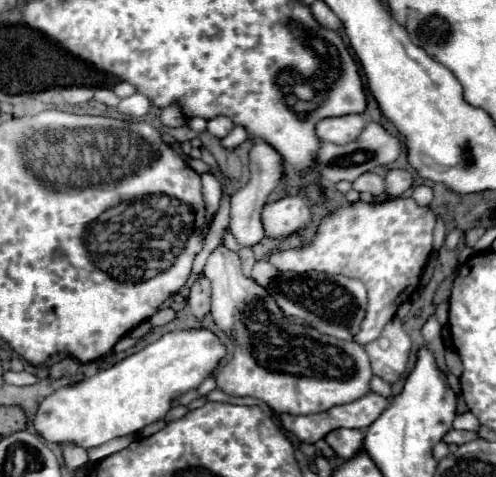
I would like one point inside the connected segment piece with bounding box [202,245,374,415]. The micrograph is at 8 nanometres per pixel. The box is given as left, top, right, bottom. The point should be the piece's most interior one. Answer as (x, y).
(293, 369)

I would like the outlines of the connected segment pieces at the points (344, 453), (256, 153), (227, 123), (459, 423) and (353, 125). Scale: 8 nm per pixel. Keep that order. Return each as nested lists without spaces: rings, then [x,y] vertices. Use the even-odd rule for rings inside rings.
[[[342,427],[342,429],[330,431],[324,439],[336,451],[336,455],[340,455],[342,459],[350,459],[362,449],[364,433],[360,429],[344,429]]]
[[[256,139],[256,145],[250,151],[250,175],[252,175],[250,183],[246,187],[242,187],[240,191],[236,191],[230,199],[232,207],[230,207],[230,227],[228,229],[234,233],[234,237],[240,245],[252,247],[264,237],[260,213],[262,213],[262,207],[266,205],[268,195],[278,187],[282,173],[284,173],[284,165],[282,165],[282,157],[276,153],[276,149],[270,147],[262,139]]]
[[[220,115],[220,117],[214,117],[214,119],[208,121],[208,133],[214,135],[214,137],[218,137],[218,139],[226,137],[232,129],[234,129],[234,123],[232,123],[230,117]]]
[[[468,411],[468,413],[462,413],[454,419],[454,429],[462,429],[462,431],[478,431],[480,423],[478,419]]]
[[[344,115],[344,117],[330,117],[322,119],[316,125],[316,135],[320,141],[330,141],[336,145],[352,143],[356,135],[366,127],[364,115]]]

